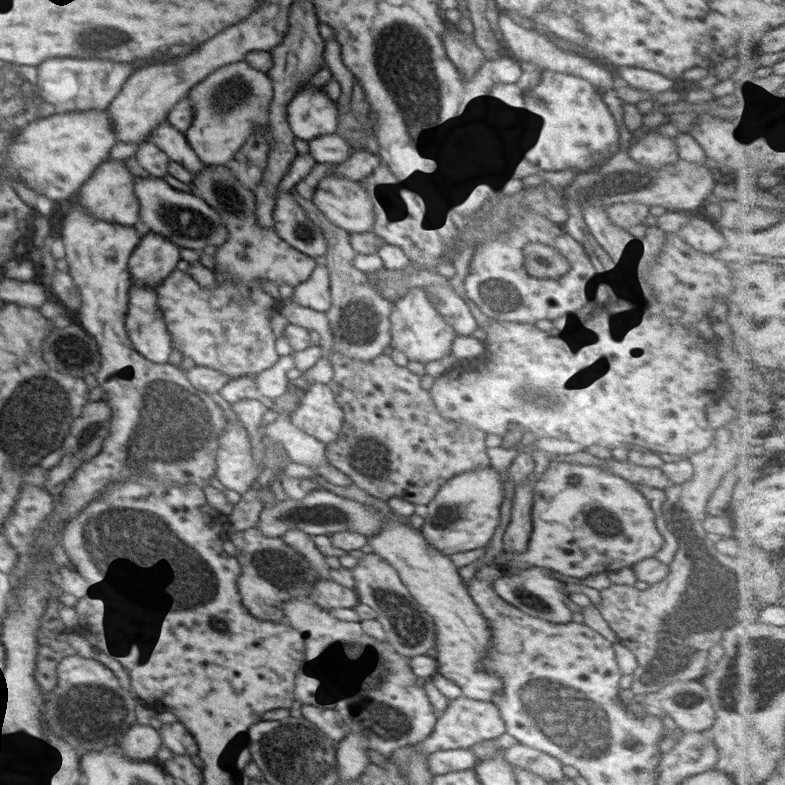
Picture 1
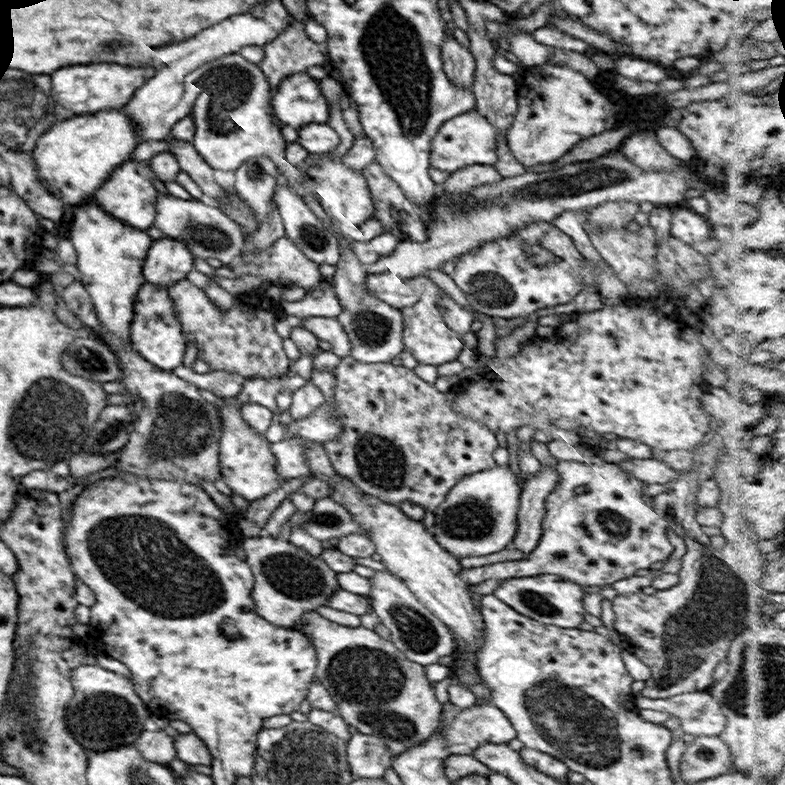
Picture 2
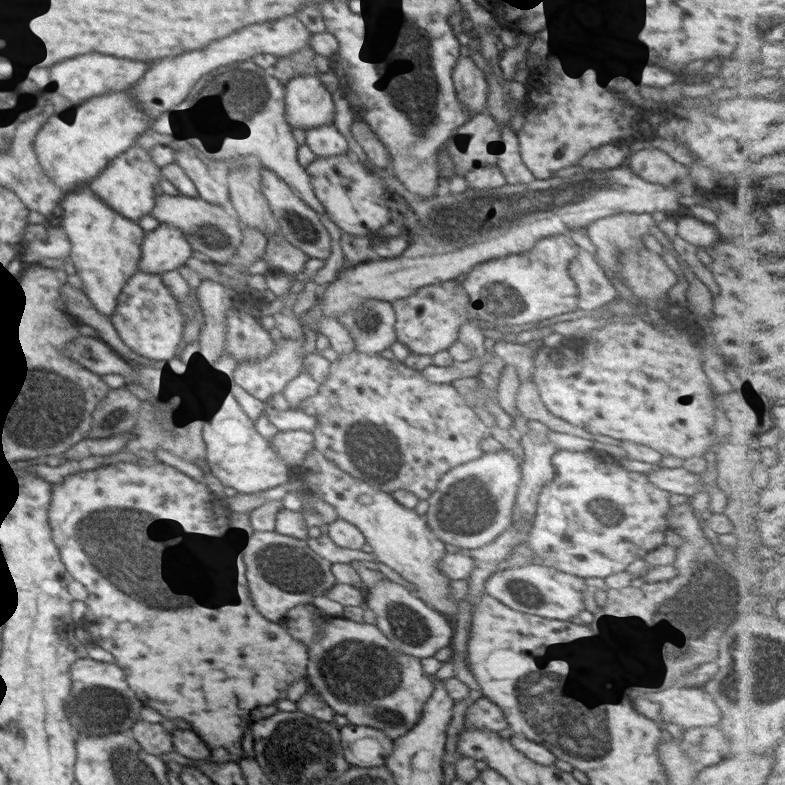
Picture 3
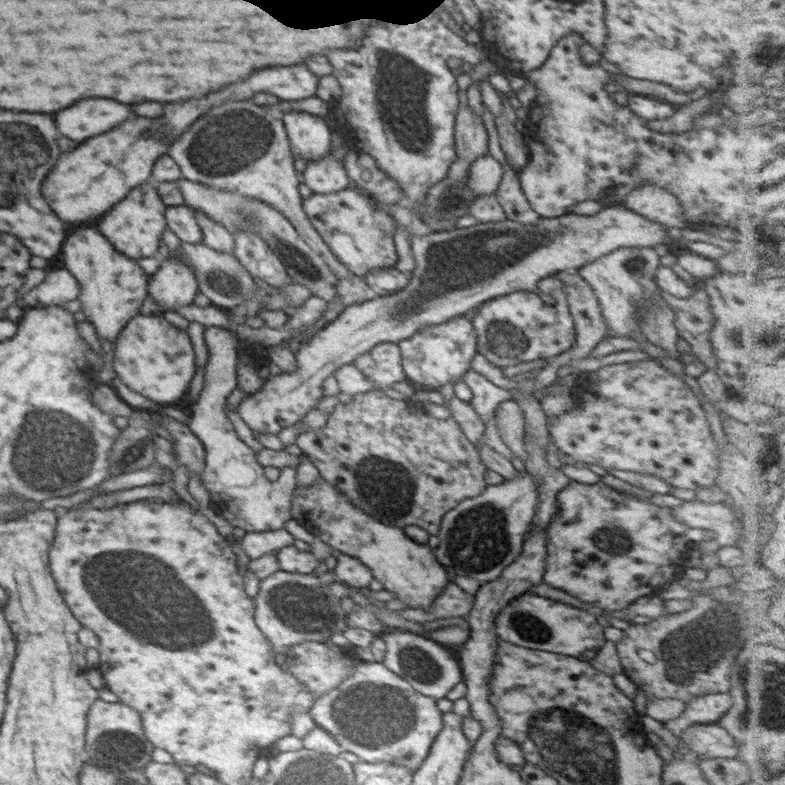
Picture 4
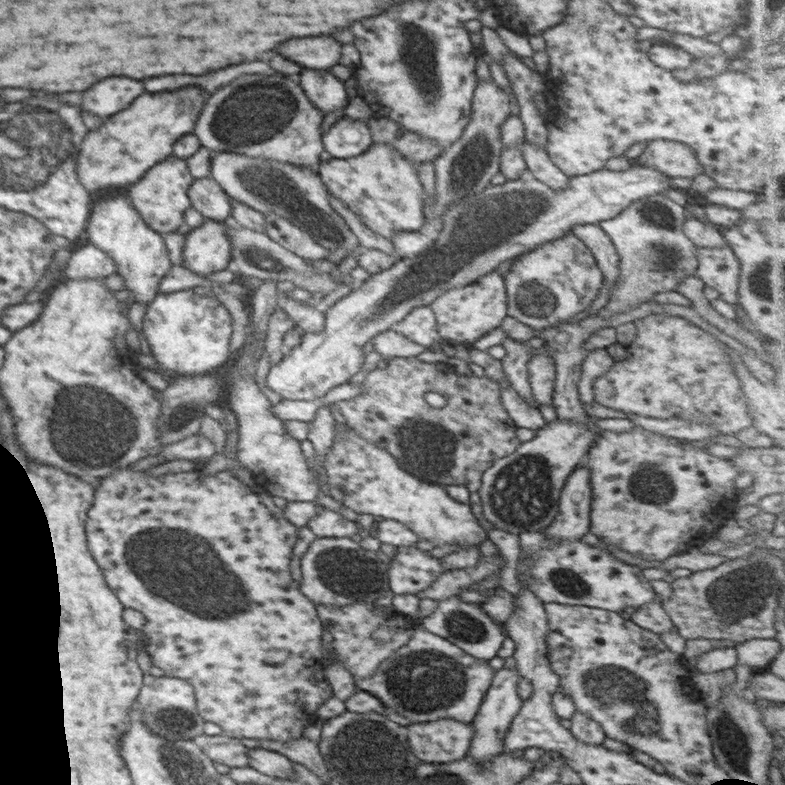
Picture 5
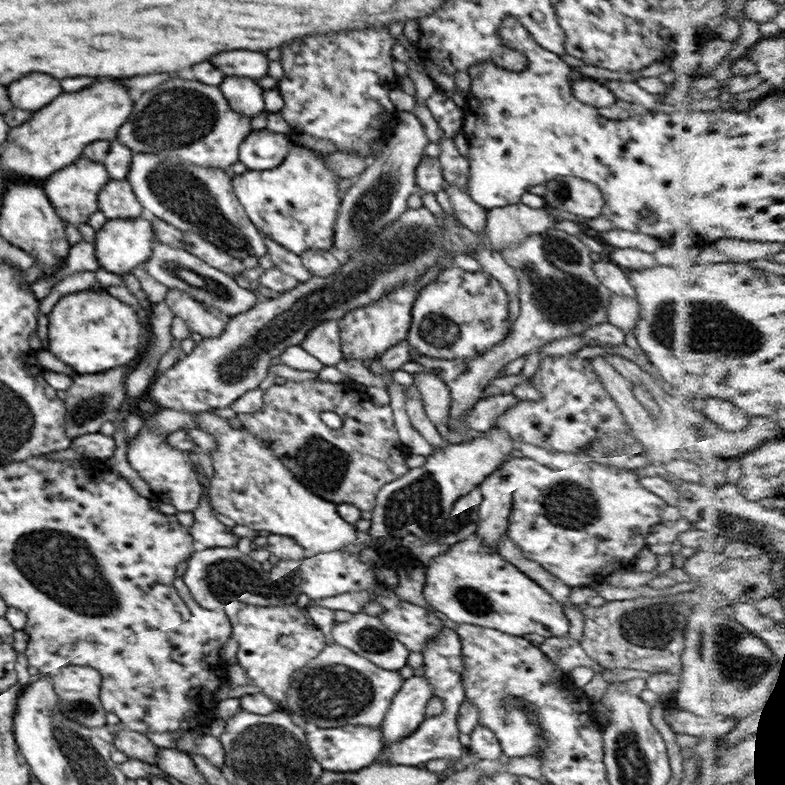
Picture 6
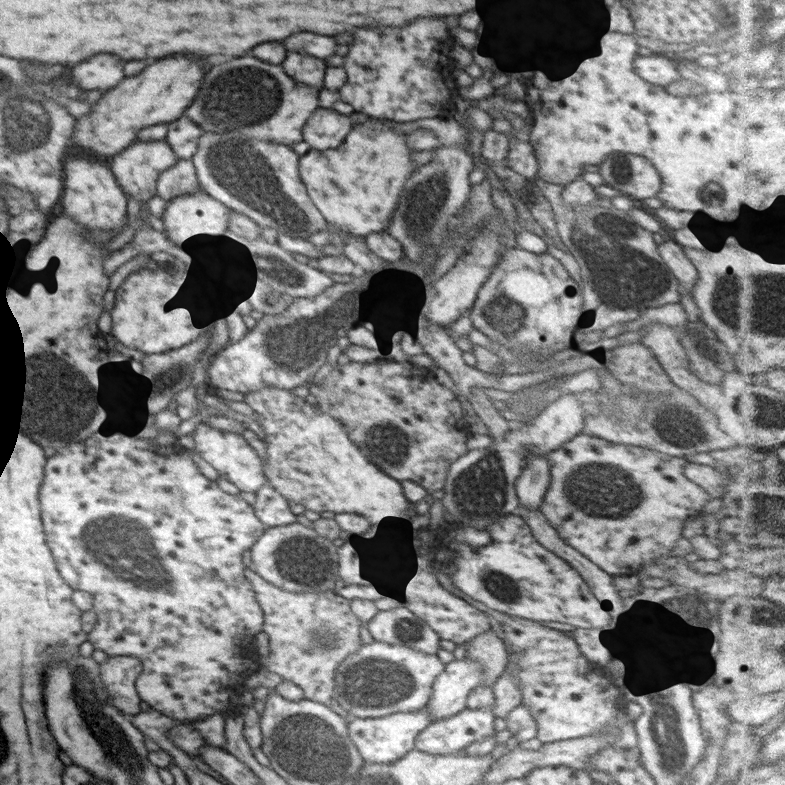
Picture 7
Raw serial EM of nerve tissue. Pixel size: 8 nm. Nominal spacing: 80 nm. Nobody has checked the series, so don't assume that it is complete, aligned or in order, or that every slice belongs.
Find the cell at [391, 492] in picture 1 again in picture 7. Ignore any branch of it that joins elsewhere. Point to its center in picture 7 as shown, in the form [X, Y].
[409, 426]

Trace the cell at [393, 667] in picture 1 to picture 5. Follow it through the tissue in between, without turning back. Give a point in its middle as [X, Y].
[430, 678]

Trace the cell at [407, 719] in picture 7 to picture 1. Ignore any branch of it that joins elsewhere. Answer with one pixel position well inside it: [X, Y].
[352, 761]

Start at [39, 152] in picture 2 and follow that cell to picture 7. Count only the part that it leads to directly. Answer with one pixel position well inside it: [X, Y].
[160, 94]

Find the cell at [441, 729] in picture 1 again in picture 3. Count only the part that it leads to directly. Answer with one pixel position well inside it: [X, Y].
[483, 713]

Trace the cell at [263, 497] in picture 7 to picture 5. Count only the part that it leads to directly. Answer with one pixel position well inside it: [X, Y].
[326, 524]

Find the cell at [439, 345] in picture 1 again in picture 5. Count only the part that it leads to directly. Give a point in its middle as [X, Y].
[464, 314]

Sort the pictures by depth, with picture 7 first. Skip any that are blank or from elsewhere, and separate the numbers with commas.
7, 6, 5, 4, 3, 2, 1

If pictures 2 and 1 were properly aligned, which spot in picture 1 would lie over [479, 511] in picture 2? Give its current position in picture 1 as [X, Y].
[470, 504]

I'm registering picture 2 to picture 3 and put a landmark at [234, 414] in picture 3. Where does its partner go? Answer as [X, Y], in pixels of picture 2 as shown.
[243, 421]

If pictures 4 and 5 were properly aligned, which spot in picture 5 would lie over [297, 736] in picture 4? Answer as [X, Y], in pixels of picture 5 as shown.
[346, 703]

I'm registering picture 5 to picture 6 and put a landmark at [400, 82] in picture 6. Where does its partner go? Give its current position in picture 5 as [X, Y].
[479, 59]

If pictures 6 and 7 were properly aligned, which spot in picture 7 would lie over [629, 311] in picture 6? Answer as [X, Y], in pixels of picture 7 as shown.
[693, 289]

